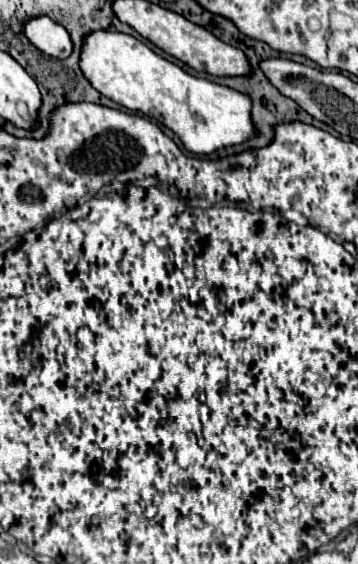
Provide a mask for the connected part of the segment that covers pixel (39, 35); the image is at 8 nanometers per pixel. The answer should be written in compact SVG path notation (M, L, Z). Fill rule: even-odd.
M33 16L23 22L25 38L51 58L67 58L71 54L71 40L61 24L51 22L47 16Z

